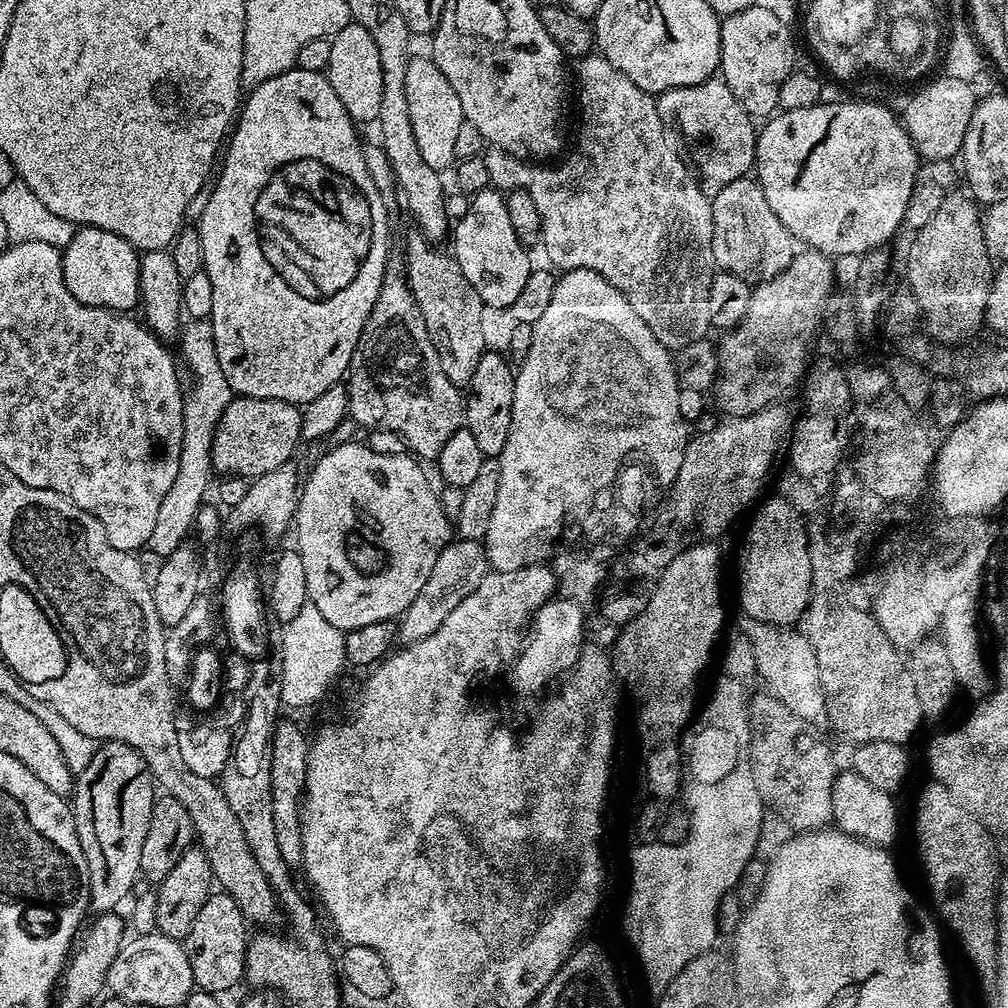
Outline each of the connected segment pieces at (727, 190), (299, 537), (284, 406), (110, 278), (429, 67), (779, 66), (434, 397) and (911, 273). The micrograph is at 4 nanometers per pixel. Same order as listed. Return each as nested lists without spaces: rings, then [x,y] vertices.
[[[755,179],[730,182],[711,201],[712,259],[717,269],[738,274],[749,282],[759,282],[775,276],[788,263],[794,252],[792,235],[778,222],[778,214],[770,210],[770,202],[766,202],[766,194],[762,194]]]
[[[345,443],[338,445],[337,448],[330,449],[313,466],[312,473],[305,480],[303,477],[294,517],[294,533],[296,532],[294,547],[302,560],[302,571],[306,574],[307,603],[313,604],[318,610],[318,614],[322,614],[322,618],[326,618],[326,622],[330,622],[330,626],[340,629],[343,633],[358,630],[358,626],[368,626],[370,622],[392,620],[404,613],[412,605],[414,598],[418,598],[418,590],[422,590],[424,573],[431,566],[437,552],[443,550],[445,544],[449,543],[450,540],[449,517],[446,515],[444,507],[441,506],[437,493],[435,491],[432,493],[432,488],[428,485],[423,470],[419,468],[421,465],[411,455],[374,454],[374,450],[370,450],[367,443]]]
[[[237,395],[212,431],[212,467],[225,477],[255,478],[289,463],[300,440],[301,409],[285,400]]]
[[[81,227],[62,250],[66,290],[78,302],[95,308],[109,308],[117,314],[128,314],[137,307],[139,296],[140,256],[126,238],[97,228]]]
[[[431,58],[409,59],[406,66],[406,106],[410,106],[410,126],[414,126],[414,138],[418,138],[418,150],[430,167],[437,170],[451,169],[457,159],[454,154],[454,138],[458,126],[466,123],[462,114],[462,102],[454,94],[454,86],[446,82],[446,74],[438,70]]]
[[[752,3],[746,10],[738,10],[734,14],[723,17],[720,22],[720,67],[719,75],[730,86],[730,94],[738,98],[738,102],[753,118],[764,118],[777,111],[780,99],[778,90],[782,90],[782,82],[797,67],[796,44],[792,41],[793,29],[786,22],[762,6]]]
[[[395,262],[384,270],[384,281],[380,283],[380,293],[364,323],[362,334],[354,346],[354,354],[348,363],[346,373],[348,393],[348,416],[360,424],[364,430],[381,428],[394,430],[404,439],[405,449],[421,461],[433,461],[446,442],[446,438],[464,424],[464,401],[461,389],[446,378],[438,362],[438,354],[430,342],[422,310],[408,288],[405,269]]]
[[[949,190],[943,194],[937,202],[937,209],[930,214],[928,220],[921,228],[915,229],[912,240],[912,245],[908,248],[908,281],[906,287],[914,294],[914,298],[918,300],[918,305],[921,306],[924,312],[924,321],[929,337],[944,346],[960,346],[964,341],[974,337],[980,330],[983,329],[987,319],[987,310],[989,302],[989,290],[992,287],[992,278],[994,275],[994,257],[988,252],[986,246],[986,238],[984,237],[984,222],[982,219],[981,209],[978,207],[977,201],[973,200],[967,191],[955,192]]]

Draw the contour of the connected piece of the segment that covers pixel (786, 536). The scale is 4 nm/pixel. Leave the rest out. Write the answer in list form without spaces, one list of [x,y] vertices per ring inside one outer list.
[[[767,500],[755,509],[756,517],[749,522],[744,536],[744,549],[740,552],[740,604],[763,624],[796,626],[804,620],[814,597],[807,523],[790,501]]]

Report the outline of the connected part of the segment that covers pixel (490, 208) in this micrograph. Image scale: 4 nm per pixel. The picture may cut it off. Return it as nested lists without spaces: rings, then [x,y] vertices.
[[[492,186],[475,193],[468,201],[466,214],[455,221],[450,232],[451,240],[456,265],[462,270],[466,282],[474,286],[480,301],[489,309],[511,309],[534,264],[528,261],[529,249],[520,241],[518,234],[514,234],[510,214],[506,214],[505,197]]]

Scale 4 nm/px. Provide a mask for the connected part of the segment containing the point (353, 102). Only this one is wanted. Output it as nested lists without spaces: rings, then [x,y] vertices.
[[[349,23],[338,34],[331,37],[328,48],[328,68],[326,75],[330,86],[334,86],[334,94],[338,94],[338,99],[342,106],[346,106],[346,114],[357,125],[371,125],[378,118],[378,106],[382,103],[382,64],[378,62],[378,50],[374,47],[374,38],[366,30],[366,26],[358,26]]]

